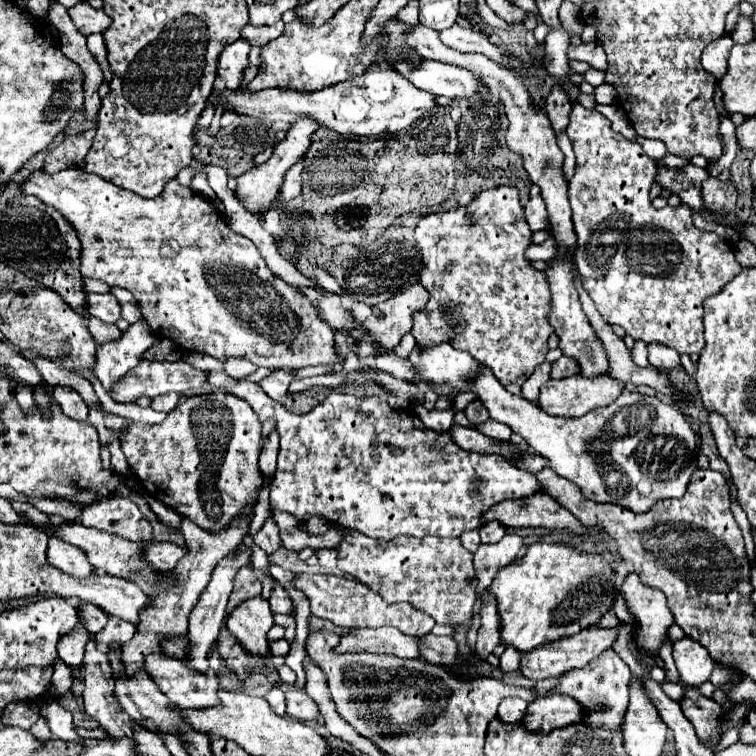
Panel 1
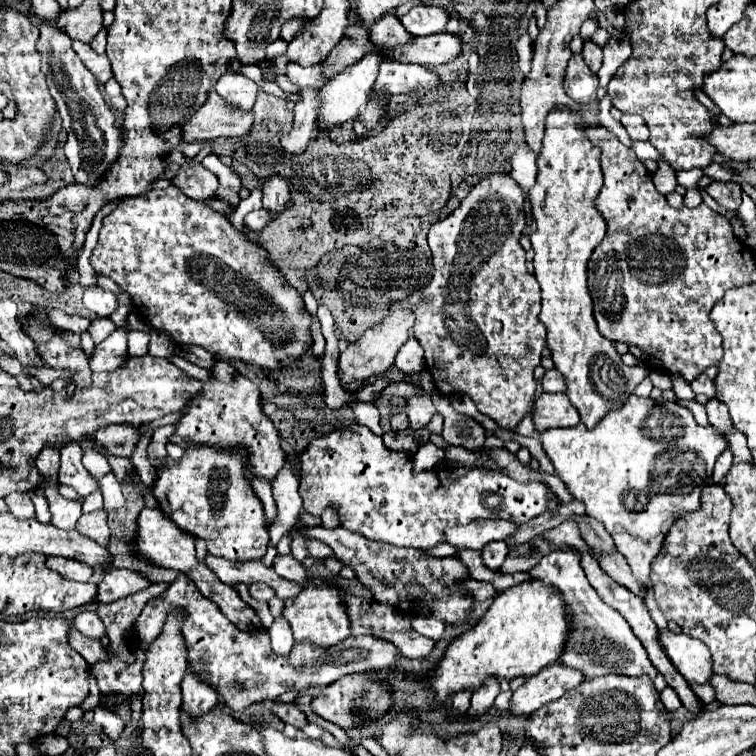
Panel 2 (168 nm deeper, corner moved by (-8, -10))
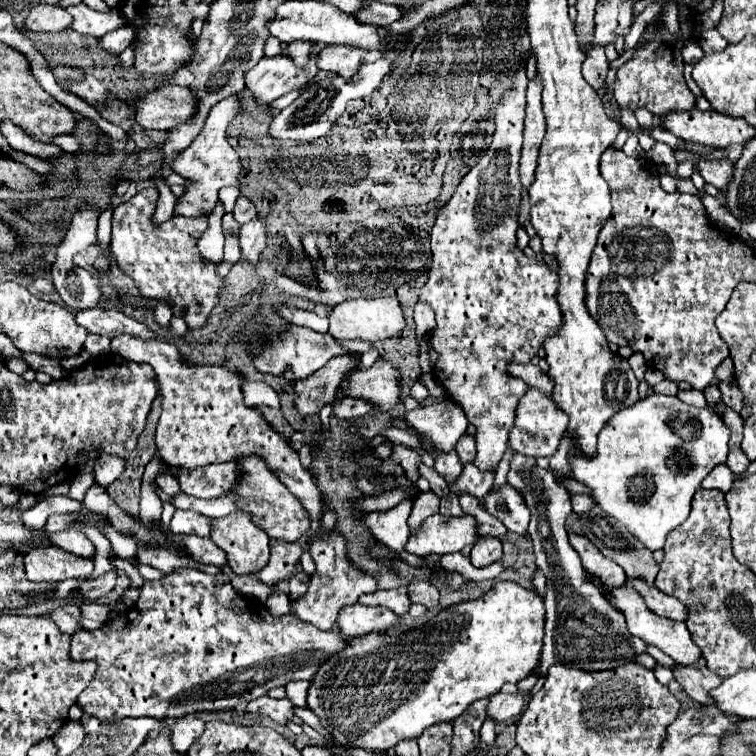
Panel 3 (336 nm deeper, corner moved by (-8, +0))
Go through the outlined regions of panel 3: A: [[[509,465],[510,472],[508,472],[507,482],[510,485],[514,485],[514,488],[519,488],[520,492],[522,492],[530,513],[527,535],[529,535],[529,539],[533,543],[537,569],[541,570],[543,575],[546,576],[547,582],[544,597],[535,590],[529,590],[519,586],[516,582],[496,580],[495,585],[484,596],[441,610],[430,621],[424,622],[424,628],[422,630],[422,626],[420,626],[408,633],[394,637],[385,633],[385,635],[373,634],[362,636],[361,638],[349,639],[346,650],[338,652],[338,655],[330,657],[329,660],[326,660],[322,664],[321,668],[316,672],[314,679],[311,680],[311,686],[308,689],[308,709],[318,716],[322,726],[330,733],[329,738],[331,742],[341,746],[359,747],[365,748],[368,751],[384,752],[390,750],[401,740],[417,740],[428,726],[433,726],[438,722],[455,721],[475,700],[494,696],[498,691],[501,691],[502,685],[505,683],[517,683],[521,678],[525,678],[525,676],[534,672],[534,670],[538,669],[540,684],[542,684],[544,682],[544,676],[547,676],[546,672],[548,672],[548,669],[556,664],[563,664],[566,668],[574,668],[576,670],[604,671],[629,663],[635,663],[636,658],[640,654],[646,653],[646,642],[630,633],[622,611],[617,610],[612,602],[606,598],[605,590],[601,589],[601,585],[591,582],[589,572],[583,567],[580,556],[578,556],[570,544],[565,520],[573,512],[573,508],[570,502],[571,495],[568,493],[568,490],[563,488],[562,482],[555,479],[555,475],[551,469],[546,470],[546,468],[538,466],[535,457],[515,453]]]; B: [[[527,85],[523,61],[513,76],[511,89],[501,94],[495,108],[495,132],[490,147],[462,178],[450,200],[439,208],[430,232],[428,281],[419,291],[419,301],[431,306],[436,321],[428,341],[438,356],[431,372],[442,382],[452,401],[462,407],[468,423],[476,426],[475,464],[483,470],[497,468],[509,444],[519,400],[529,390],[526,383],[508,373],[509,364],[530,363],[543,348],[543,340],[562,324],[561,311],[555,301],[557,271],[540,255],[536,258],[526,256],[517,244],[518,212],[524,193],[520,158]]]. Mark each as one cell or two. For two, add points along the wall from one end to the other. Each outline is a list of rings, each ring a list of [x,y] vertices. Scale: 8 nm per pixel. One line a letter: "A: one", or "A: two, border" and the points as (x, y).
A: two, border (544, 597), (545, 628), (537, 668)
B: one

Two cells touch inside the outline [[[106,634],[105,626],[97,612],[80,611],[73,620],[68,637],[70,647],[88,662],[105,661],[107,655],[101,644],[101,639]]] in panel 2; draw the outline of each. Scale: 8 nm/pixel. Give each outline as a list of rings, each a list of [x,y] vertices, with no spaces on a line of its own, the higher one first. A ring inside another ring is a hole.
[[[80,611],[72,624],[79,633],[88,638],[101,639],[106,634],[105,626],[97,612]]]
[[[73,624],[71,625],[68,637],[68,643],[70,647],[78,654],[81,654],[82,658],[88,662],[88,665],[95,664],[95,662],[105,661],[107,655],[103,649],[101,641],[96,638],[88,638],[79,633],[78,629],[75,629]]]

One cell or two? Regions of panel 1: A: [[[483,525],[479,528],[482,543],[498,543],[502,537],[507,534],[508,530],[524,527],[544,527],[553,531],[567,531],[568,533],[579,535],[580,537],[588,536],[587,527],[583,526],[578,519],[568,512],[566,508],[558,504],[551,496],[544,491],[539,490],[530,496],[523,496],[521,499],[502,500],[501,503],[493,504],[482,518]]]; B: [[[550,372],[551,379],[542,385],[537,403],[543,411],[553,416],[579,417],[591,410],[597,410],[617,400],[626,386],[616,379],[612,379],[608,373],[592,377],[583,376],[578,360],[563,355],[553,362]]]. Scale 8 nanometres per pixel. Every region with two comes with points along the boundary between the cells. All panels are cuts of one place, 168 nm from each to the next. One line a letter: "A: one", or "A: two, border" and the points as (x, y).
A: two, border (483, 524), (491, 519), (496, 519), (508, 529)
B: two, border (581, 373), (566, 377), (551, 379)

